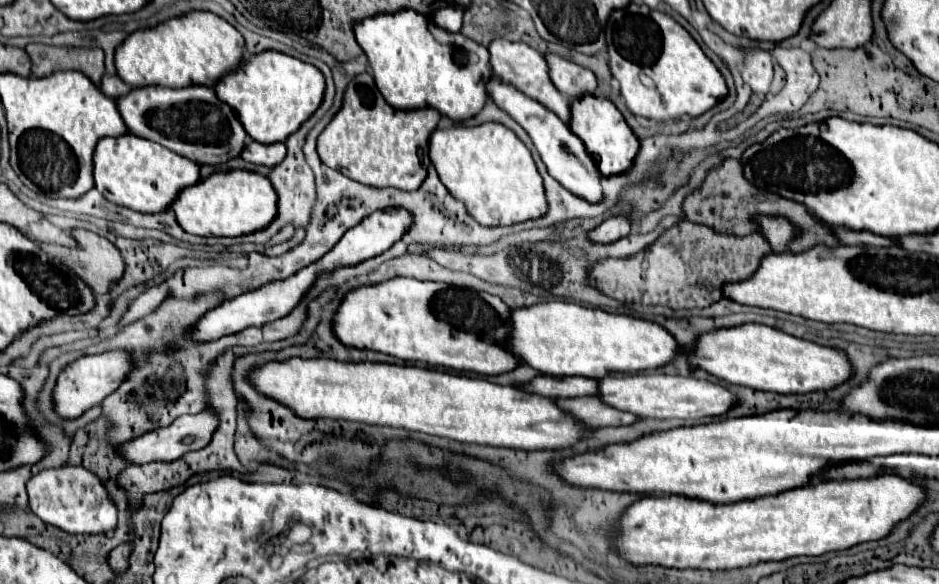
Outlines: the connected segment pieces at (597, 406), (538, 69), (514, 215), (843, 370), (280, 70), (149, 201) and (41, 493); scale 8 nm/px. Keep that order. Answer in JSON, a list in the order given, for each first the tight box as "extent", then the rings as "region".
[{"extent":[556,398,640,428],"region":[[[566,398],[566,400],[556,400],[556,402],[564,412],[570,412],[572,416],[576,416],[578,420],[582,420],[584,424],[592,428],[628,426],[640,420],[638,416],[630,412],[616,410],[614,406],[602,402],[600,398]]]},{"extent":[490,38,570,124],"region":[[[504,38],[494,40],[490,46],[490,62],[492,62],[492,72],[496,78],[500,78],[504,84],[512,84],[516,86],[522,94],[526,94],[528,98],[540,102],[542,106],[546,106],[548,110],[552,110],[560,120],[564,120],[566,124],[570,122],[570,102],[558,92],[558,88],[552,84],[550,80],[550,70],[548,70],[548,62],[546,56],[538,50],[534,50],[532,46],[524,44],[524,42],[508,42]]]},{"extent":[430,122,548,228],"region":[[[486,122],[474,128],[468,128],[468,126],[456,126],[456,128],[446,128],[446,130],[438,128],[432,132],[432,138],[430,138],[430,160],[442,184],[448,188],[448,192],[466,206],[468,214],[480,226],[486,226],[486,228],[514,226],[526,220],[542,218],[548,212],[542,176],[536,170],[532,154],[522,144],[522,140],[504,124]]]},{"extent":[688,324,854,394],"region":[[[742,324],[736,328],[706,332],[698,338],[694,356],[688,356],[688,360],[692,366],[704,368],[724,382],[780,394],[832,390],[848,382],[854,374],[844,350],[820,346],[764,324]]]},{"extent":[216,50,326,144],"region":[[[268,50],[248,58],[238,70],[226,74],[216,86],[216,94],[238,112],[246,132],[260,144],[284,142],[308,120],[322,104],[326,82],[324,74],[306,62],[288,54]]]},{"extent":[94,134,200,214],"region":[[[134,134],[102,138],[94,152],[94,180],[104,198],[136,212],[156,214],[172,206],[178,194],[200,182],[200,166],[164,146]]]},{"extent":[26,466,118,534],"region":[[[60,466],[42,470],[26,482],[28,506],[46,524],[68,534],[106,534],[118,526],[118,510],[104,482],[84,466]]]}]

